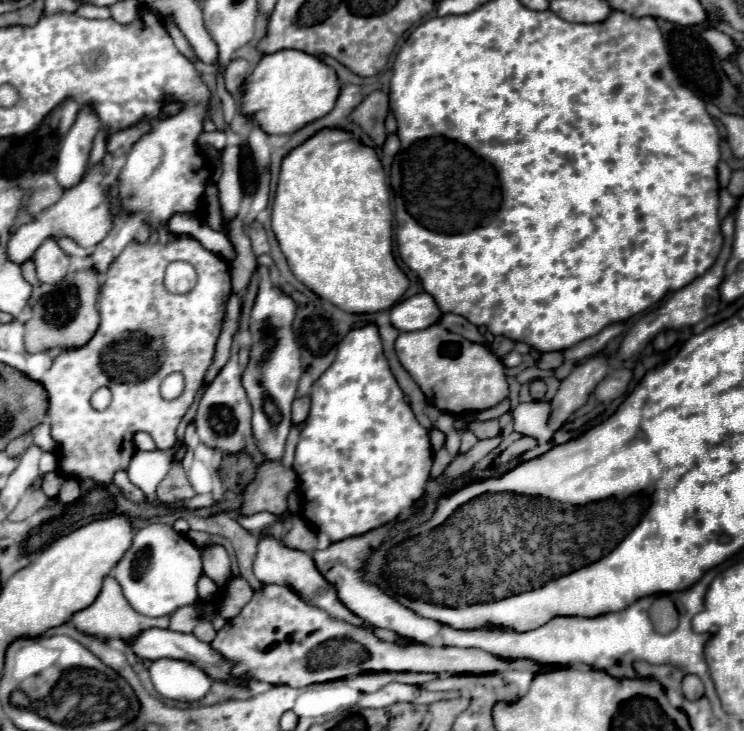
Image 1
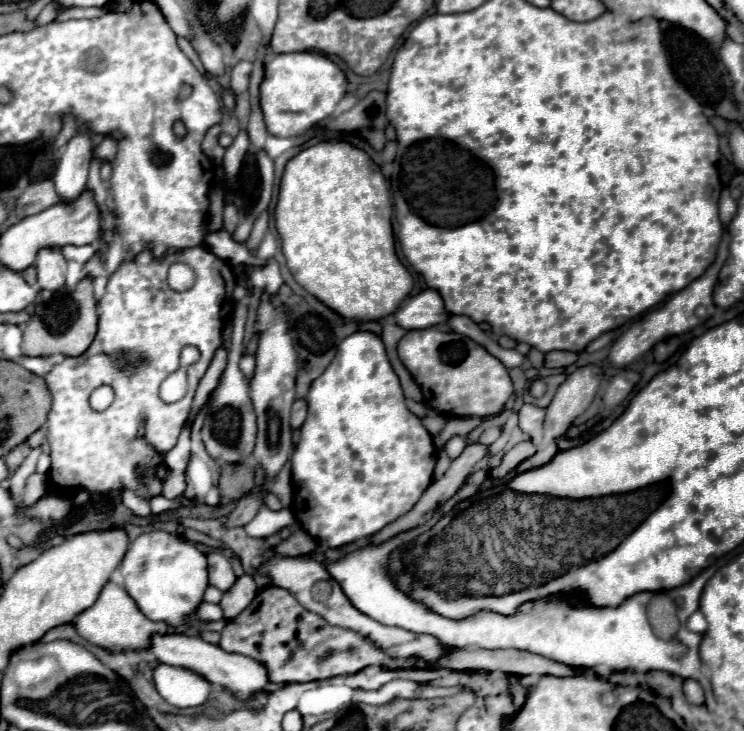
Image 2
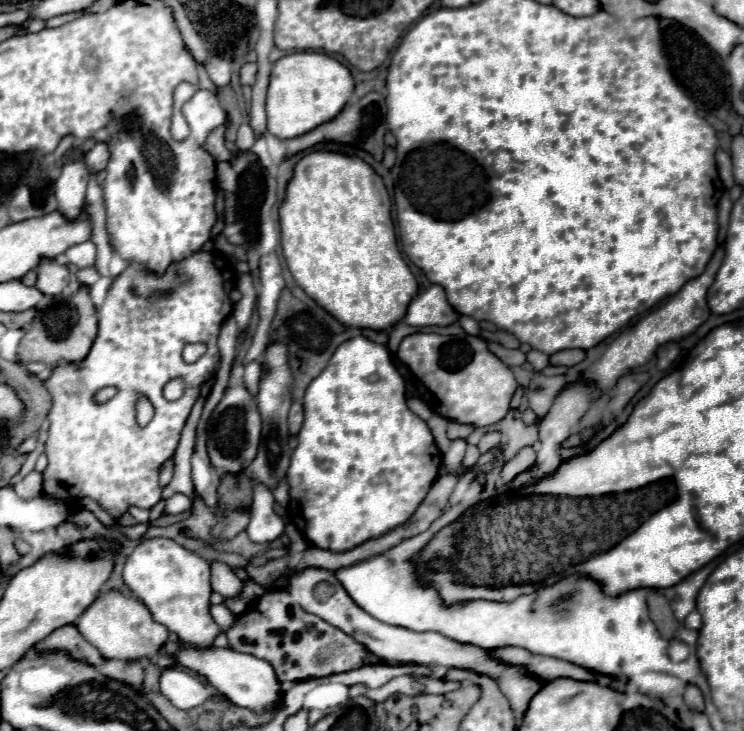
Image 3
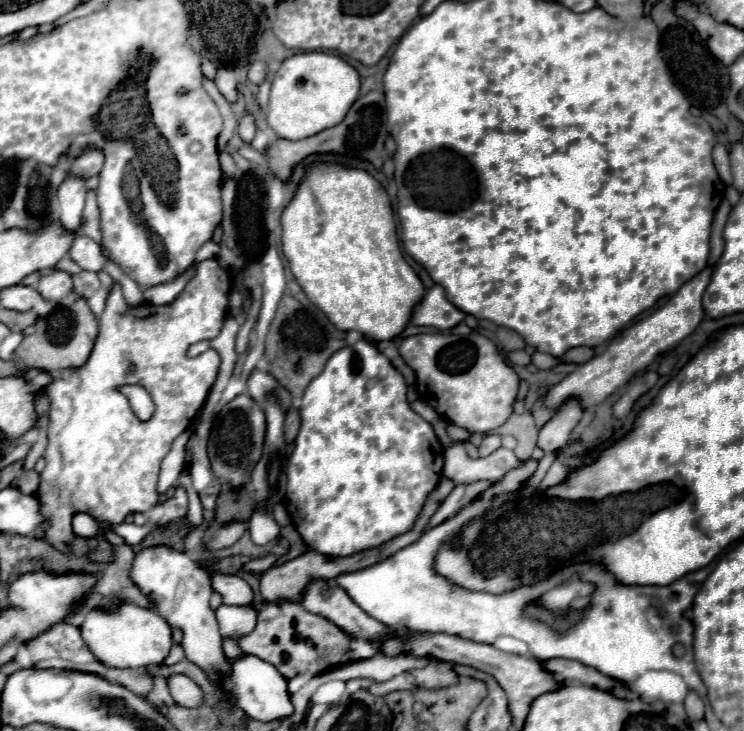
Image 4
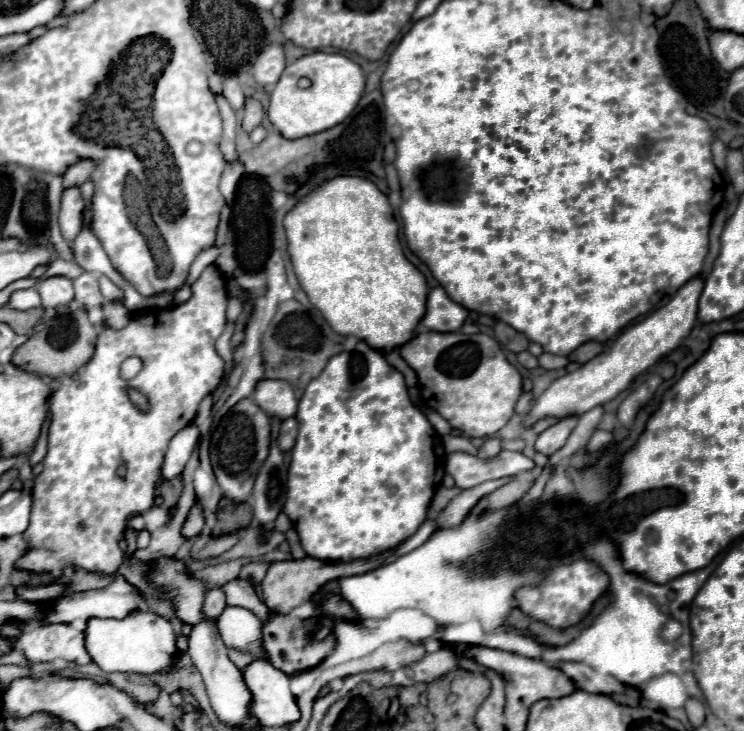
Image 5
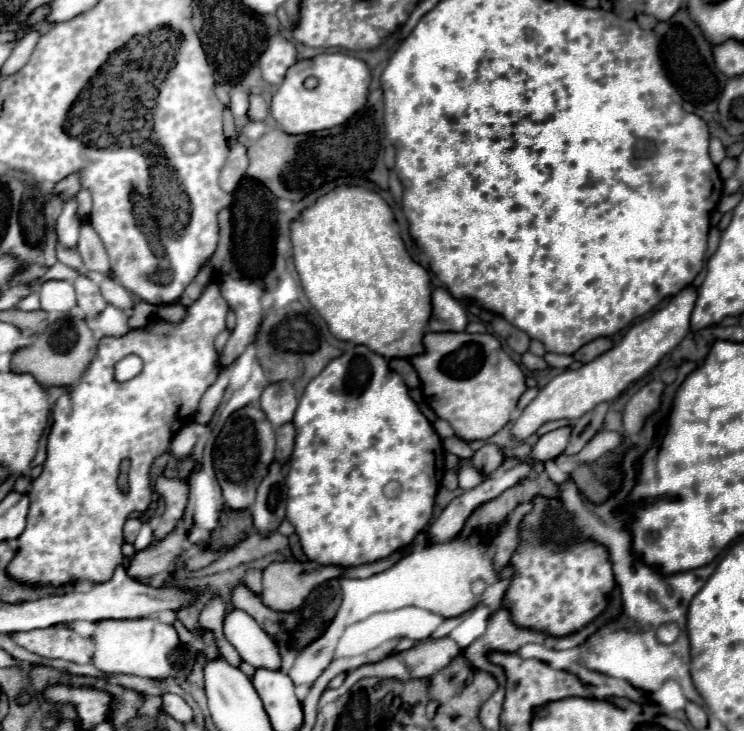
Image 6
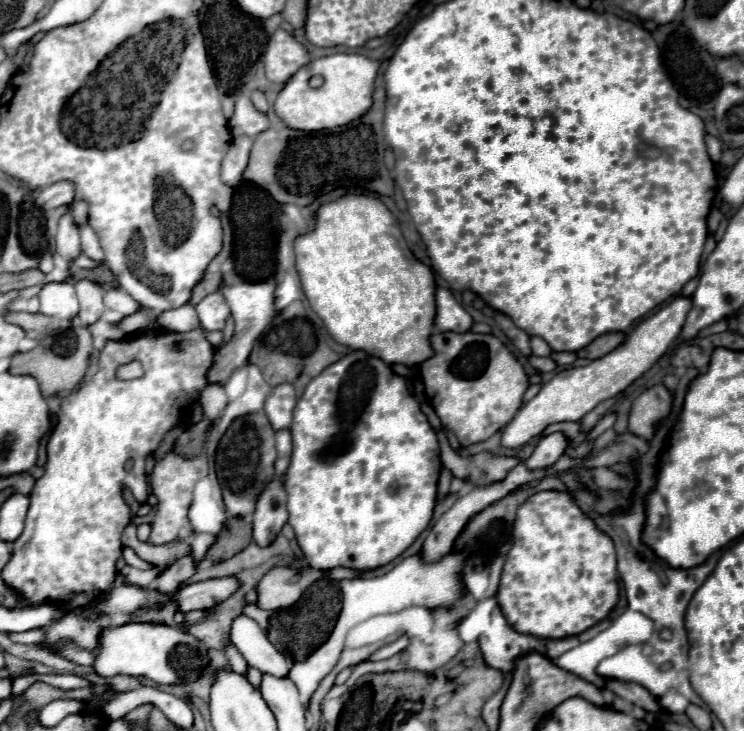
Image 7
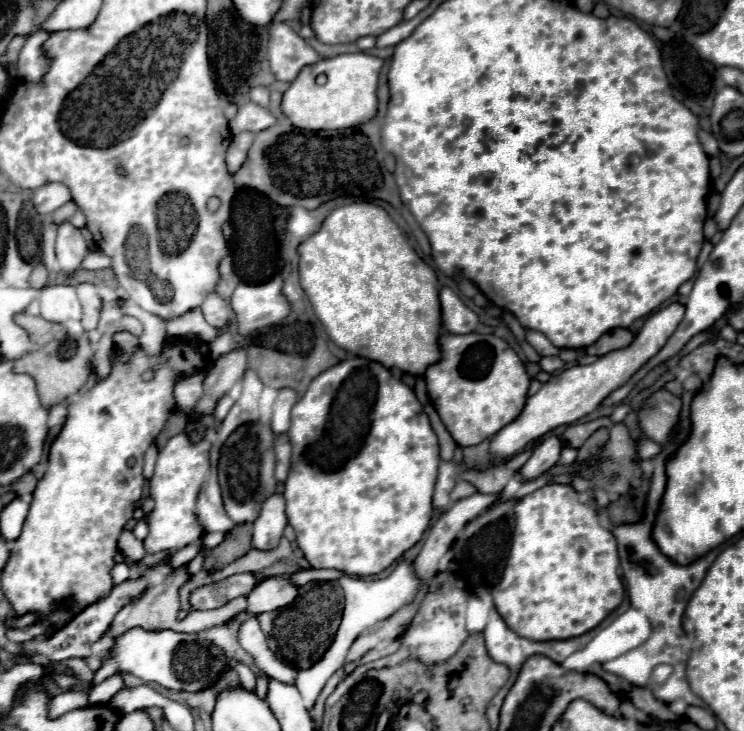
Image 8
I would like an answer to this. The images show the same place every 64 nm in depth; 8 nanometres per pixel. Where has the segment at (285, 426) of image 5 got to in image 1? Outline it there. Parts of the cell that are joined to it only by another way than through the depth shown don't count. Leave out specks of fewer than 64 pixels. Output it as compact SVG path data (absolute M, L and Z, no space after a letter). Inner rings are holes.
M304 396L304 398L296 398L294 404L292 404L292 424L302 424L306 420L310 412L310 398Z

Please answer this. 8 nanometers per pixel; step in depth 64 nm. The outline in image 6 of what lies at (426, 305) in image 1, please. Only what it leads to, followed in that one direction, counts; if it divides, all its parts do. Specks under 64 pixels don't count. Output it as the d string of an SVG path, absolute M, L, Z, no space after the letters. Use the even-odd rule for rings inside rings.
M436 288L432 292L432 318L428 328L432 332L462 332L468 324L464 306L446 290Z

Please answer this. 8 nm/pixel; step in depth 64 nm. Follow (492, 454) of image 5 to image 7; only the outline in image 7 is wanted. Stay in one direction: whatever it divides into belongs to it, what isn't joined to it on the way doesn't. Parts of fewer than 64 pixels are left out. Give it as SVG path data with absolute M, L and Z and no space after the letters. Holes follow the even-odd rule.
M422 404L422 412L428 416L432 428L436 430L438 434L438 442L440 442L440 458L442 458L442 464L452 470L452 474L456 478L462 478L466 482L470 482L472 486L480 486L484 488L484 484L494 484L494 482L500 482L504 480L504 476L516 466L520 464L522 460L520 458L504 458L504 456L492 456L492 454L476 454L476 456L470 456L470 458L464 458L460 454L456 454L452 448L450 448L450 442L446 438L446 434L438 428L442 428L442 422L440 418L436 416L434 408L430 404Z

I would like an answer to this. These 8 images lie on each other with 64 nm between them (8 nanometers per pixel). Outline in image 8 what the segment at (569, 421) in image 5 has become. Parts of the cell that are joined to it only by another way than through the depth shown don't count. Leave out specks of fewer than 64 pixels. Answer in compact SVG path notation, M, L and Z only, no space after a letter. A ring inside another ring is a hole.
M546 436L544 442L534 450L530 460L520 468L520 474L524 476L524 480L532 480L532 478L538 478L544 472L548 472L558 462L560 450L562 450L560 438L558 436Z

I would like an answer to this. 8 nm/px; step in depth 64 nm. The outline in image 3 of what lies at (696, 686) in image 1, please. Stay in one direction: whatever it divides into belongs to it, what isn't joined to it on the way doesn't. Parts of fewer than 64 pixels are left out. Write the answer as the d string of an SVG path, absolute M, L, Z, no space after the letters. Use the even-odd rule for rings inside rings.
M686 686L684 702L692 712L704 712L704 698L696 686Z

